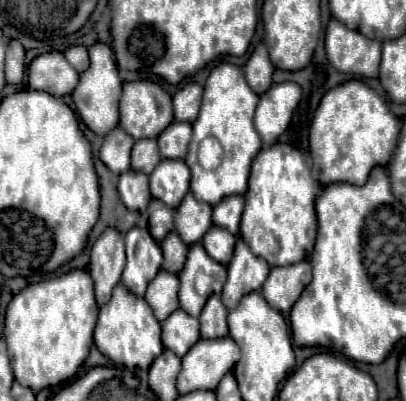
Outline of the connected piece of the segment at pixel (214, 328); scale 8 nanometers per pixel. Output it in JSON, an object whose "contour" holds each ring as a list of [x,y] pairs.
{"contour":[[[211,295],[207,305],[203,307],[203,313],[199,317],[201,321],[201,339],[215,339],[215,337],[227,337],[227,309],[221,303],[219,295]]]}

